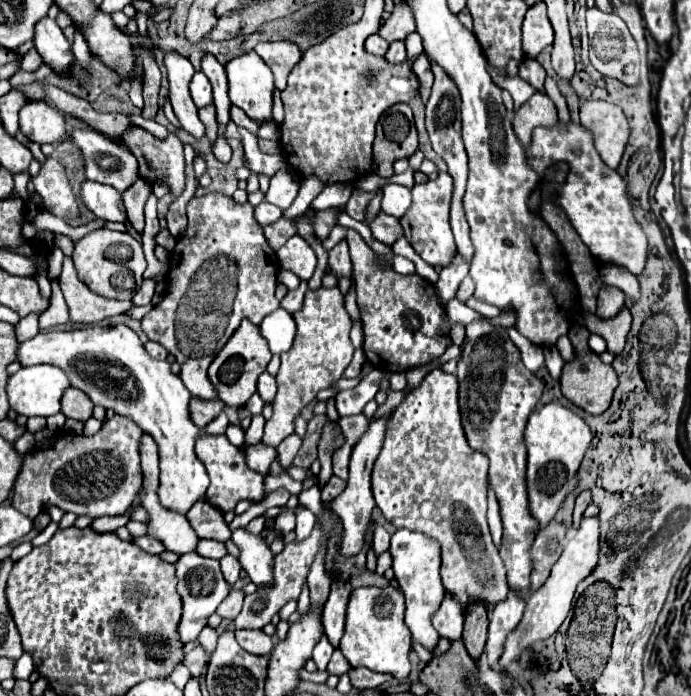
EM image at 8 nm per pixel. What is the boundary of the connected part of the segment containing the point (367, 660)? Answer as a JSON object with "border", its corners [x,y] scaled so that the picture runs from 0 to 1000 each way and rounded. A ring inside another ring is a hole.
{"border":[[[567,842],[515,845],[504,865],[501,905],[492,920],[492,934],[509,960],[527,957],[538,966],[567,968],[576,977],[590,974],[596,911],[585,897],[585,853]]]}

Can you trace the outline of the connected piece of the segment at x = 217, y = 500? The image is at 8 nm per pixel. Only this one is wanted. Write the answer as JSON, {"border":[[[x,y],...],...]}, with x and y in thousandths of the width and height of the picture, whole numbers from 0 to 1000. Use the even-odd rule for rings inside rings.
{"border":[[[287,624],[284,629],[284,655],[298,670],[298,678],[304,684],[304,698],[298,707],[298,721],[304,721],[318,736],[333,736],[342,730],[347,718],[376,721],[385,713],[382,704],[382,681],[368,678],[356,667],[356,655],[347,644],[336,641],[324,624],[307,626],[307,624]]]}

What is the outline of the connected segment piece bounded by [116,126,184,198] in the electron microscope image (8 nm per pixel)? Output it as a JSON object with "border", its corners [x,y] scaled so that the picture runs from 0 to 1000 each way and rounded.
{"border":[[[191,184],[174,201],[200,227],[203,253],[211,259],[243,261],[252,284],[266,273],[266,210],[255,193],[243,193],[240,201],[223,198],[208,184]]]}

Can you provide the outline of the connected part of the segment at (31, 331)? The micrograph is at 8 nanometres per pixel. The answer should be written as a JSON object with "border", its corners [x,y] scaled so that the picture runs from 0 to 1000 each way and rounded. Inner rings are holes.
{"border":[[[38,454],[38,457],[32,457],[32,460],[20,468],[26,494],[49,486],[49,483],[55,480],[55,474],[58,474],[58,471],[55,471],[55,454]]]}

